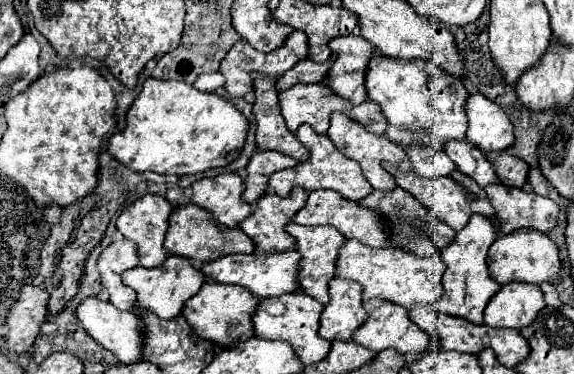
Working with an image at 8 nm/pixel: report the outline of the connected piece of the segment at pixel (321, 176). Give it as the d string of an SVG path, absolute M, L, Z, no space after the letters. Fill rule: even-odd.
M301 126L301 128L297 128L295 136L297 136L297 140L309 150L309 160L307 160L307 162L299 162L297 166L293 166L293 168L289 168L289 170L279 170L277 174L271 174L271 178L269 178L269 188L271 188L275 194L279 194L279 196L285 198L293 186L301 186L301 188L305 188L305 190L309 190L309 192L311 192L311 190L319 190L319 188L331 188L331 190L339 192L343 198L357 202L357 200L365 198L365 196L373 190L371 184L367 182L367 178L363 176L361 168L357 166L357 162L345 158L345 156L333 146L333 142L331 142L325 134L315 134L311 126Z

